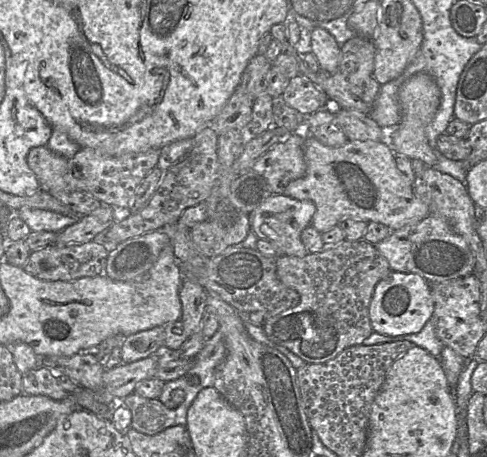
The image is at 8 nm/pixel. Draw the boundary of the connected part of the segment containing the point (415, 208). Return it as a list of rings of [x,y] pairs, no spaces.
[[[308,135],[304,143],[304,157],[304,176],[291,181],[284,194],[314,203],[316,211],[311,226],[320,233],[347,218],[379,222],[393,231],[415,224],[430,214],[426,204],[416,196],[414,184],[398,169],[395,153],[387,139],[348,140],[342,146],[329,147]]]

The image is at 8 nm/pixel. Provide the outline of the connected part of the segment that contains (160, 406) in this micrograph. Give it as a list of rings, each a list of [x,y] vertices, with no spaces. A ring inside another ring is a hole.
[[[187,382],[185,397],[181,404],[170,409],[159,399],[144,398],[135,392],[123,398],[122,405],[131,412],[131,427],[141,433],[154,435],[168,427],[187,425],[187,412],[202,387]]]

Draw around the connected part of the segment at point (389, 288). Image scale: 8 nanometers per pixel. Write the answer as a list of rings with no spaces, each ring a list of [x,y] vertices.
[[[391,271],[375,286],[369,306],[369,317],[374,332],[387,336],[418,333],[431,319],[434,311],[430,283],[415,273]]]

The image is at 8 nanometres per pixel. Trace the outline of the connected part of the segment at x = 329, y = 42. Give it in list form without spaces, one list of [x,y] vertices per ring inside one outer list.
[[[323,28],[310,31],[311,51],[315,55],[320,69],[326,73],[334,73],[340,62],[341,46],[335,38]]]

